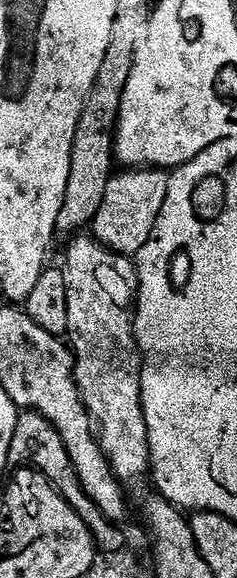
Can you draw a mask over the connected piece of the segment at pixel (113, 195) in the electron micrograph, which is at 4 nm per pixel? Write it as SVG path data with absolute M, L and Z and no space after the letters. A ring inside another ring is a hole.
M127 168L122 172L124 174L116 173L111 177L109 188L105 188L105 200L101 200L101 208L93 223L93 237L95 241L115 254L137 256L141 252L141 248L145 248L149 236L153 236L157 216L161 216L162 209L165 208L165 196L169 192L171 179L158 168Z

